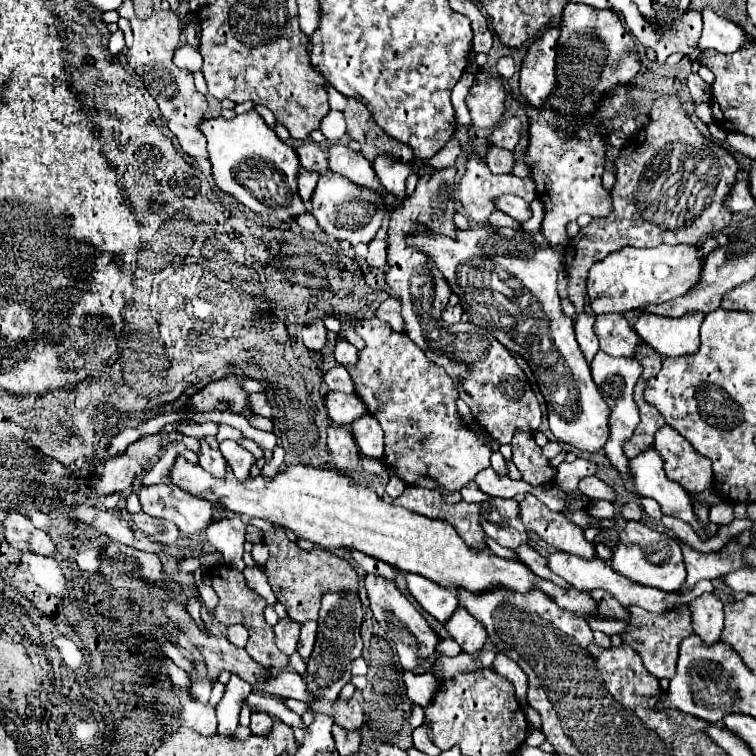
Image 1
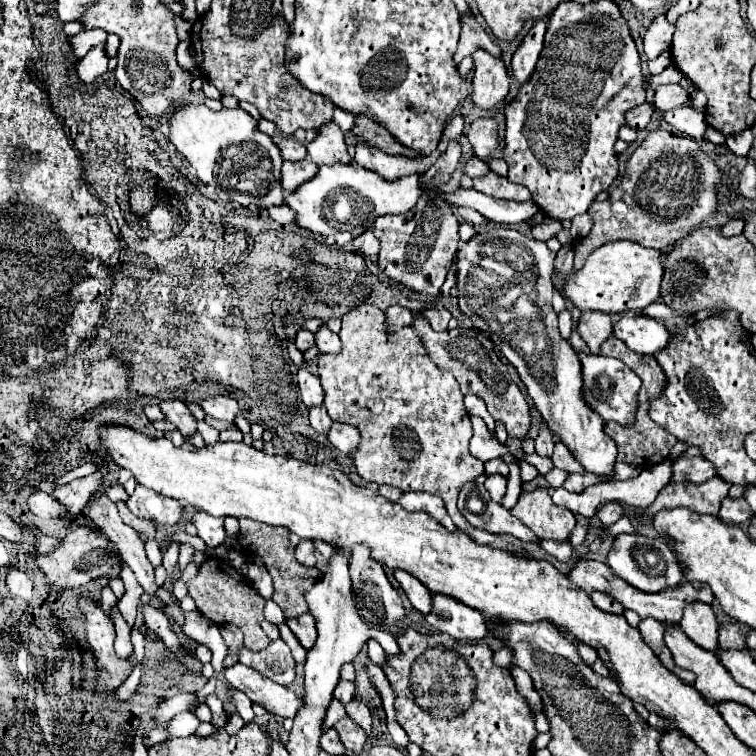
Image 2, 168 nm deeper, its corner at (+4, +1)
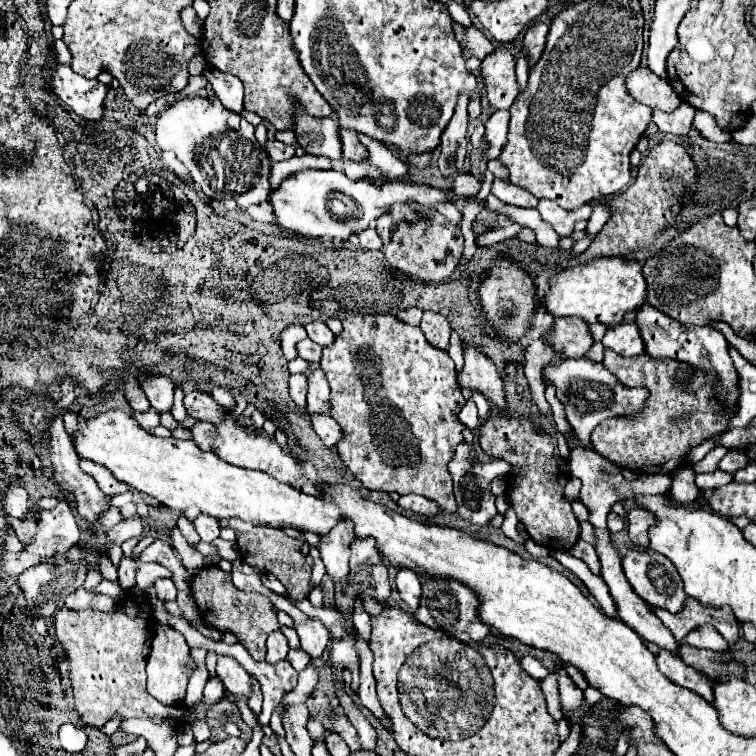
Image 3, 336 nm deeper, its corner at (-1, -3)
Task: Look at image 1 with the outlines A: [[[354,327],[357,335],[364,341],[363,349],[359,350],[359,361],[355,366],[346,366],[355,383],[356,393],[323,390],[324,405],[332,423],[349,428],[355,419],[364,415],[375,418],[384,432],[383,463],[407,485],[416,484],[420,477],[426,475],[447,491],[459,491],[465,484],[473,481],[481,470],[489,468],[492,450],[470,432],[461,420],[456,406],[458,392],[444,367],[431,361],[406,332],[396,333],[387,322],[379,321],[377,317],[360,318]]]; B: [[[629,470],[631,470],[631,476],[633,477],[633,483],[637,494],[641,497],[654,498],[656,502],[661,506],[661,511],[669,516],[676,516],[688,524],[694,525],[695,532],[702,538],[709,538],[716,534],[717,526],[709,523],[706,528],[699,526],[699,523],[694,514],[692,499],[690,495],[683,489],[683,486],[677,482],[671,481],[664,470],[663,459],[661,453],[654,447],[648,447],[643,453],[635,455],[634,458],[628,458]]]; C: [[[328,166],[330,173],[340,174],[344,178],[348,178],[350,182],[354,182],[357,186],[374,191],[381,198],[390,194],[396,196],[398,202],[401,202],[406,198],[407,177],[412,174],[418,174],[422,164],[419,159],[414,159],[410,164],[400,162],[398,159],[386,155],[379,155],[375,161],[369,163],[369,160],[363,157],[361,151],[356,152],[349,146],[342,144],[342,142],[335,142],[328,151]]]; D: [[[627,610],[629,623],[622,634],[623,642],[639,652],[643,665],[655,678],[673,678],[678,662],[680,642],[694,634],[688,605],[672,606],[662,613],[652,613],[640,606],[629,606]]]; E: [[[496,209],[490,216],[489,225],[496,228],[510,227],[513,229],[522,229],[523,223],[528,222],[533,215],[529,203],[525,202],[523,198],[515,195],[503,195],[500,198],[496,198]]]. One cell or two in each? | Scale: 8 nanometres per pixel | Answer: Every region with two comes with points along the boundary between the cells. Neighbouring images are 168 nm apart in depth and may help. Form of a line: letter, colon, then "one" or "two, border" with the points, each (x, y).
A: two, border (357, 393), (358, 397), (367, 407), (368, 414)
B: one
C: two, border (372, 163), (375, 177), (389, 193)
D: one
E: two, border (496, 209), (508, 213), (522, 224)

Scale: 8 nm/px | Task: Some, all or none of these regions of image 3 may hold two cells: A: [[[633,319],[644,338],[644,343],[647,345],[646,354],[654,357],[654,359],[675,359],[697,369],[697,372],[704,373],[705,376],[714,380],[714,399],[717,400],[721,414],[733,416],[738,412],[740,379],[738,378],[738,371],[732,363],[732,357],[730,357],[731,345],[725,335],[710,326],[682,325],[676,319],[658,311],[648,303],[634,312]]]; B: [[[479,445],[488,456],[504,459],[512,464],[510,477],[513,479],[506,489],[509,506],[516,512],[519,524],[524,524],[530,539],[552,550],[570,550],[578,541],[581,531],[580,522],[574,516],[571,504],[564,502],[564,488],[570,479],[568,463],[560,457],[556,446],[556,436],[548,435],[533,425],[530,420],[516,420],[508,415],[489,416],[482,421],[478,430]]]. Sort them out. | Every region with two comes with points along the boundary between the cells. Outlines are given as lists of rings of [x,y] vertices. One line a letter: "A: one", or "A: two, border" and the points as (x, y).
A: one
B: one

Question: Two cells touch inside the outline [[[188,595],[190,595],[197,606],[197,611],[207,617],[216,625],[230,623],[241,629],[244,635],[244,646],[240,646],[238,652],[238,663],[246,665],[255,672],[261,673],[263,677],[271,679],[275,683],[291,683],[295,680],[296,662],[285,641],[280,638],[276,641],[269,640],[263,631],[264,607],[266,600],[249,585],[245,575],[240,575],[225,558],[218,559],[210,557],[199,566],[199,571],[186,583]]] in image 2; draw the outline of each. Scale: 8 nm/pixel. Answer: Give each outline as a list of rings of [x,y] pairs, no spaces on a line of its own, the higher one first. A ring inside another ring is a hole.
[[[210,557],[199,566],[199,571],[186,583],[188,595],[190,595],[197,606],[197,611],[207,617],[216,625],[230,623],[241,629],[244,635],[244,646],[251,651],[266,649],[271,643],[267,634],[263,631],[264,607],[266,600],[249,585],[245,575],[240,575],[225,558],[218,559]]]
[[[280,638],[261,651],[251,651],[245,646],[240,646],[236,654],[238,663],[255,669],[255,672],[275,683],[291,683],[295,680],[296,662],[288,645]]]

